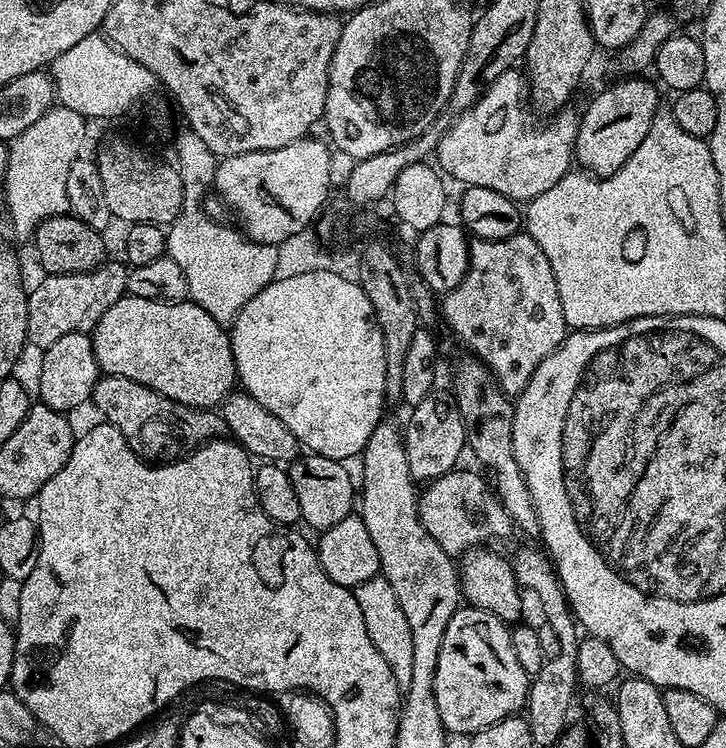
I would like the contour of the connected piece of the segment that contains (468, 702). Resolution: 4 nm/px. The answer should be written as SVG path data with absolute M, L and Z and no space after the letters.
M462 606L450 618L446 634L442 638L442 650L438 650L438 666L434 670L434 702L438 702L438 714L442 714L445 729L451 732L480 732L486 726L494 726L507 716L515 716L527 705L530 678L518 663L510 639L510 628L505 621L481 608Z

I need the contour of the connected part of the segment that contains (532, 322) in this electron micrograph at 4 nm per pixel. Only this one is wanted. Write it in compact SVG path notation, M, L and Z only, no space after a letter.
M524 230L517 232L509 240L473 239L468 246L468 269L466 274L462 278L462 282L458 282L458 286L454 286L454 290L443 293L438 312L442 317L442 324L444 320L445 326L468 347L465 349L488 370L494 383L499 386L501 391L512 398L519 396L520 391L526 386L526 382L530 382L530 378L534 374L534 370L538 370L542 358L546 358L555 348L563 344L568 328L566 318L562 314L562 302L558 298L558 282L554 282L554 270L550 270L550 258L546 258L546 254L542 254L542 246L538 246L538 242L534 242L527 231Z

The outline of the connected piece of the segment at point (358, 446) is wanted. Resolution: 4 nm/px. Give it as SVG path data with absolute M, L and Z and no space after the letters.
M327 271L295 275L294 278L275 279L262 290L258 290L258 294L254 294L254 298L246 302L246 306L242 306L242 310L230 326L230 335L239 387L258 402L262 402L262 406L266 406L266 410L270 410L274 418L279 418L285 424L286 430L290 430L290 434L297 436L301 445L309 453L341 462L351 461L363 453L366 442L370 442L370 434L374 434L374 426L378 426L378 422L386 412L384 402L386 354L382 342L382 330L376 321L374 306L370 306L370 298L366 298L359 283L346 281L340 278L338 273Z

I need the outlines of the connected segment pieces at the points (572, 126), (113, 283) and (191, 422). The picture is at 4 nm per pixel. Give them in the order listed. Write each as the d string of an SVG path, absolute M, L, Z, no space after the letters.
M507 68L498 74L478 102L455 117L440 135L434 153L439 171L445 177L453 176L460 186L486 186L486 190L498 190L498 194L506 194L506 198L517 202L546 194L554 182L569 175L571 168L568 167L573 167L580 116L560 110L549 119L553 119L549 124L531 124L524 113L524 102L526 104L525 73Z
M119 259L111 260L89 272L45 275L45 280L38 281L36 289L28 292L28 339L32 344L37 344L37 349L50 347L65 334L91 333L98 326L102 314L106 314L106 310L110 310L110 306L114 306L114 302L127 293L129 269Z
M101 375L92 391L93 404L102 410L105 424L113 424L126 438L130 450L148 462L171 462L207 444L210 440L223 437L226 429L219 411L210 408L195 408L182 402L174 402L150 386L142 386L130 378Z

